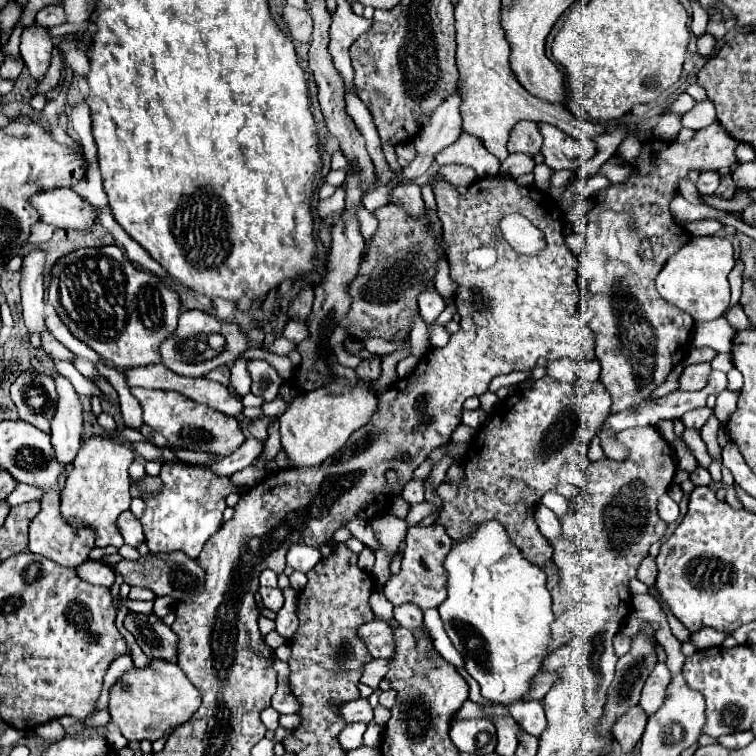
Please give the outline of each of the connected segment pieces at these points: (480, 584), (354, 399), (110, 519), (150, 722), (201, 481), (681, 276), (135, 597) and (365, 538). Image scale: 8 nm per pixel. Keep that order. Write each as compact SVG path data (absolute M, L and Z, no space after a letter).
M497 521L481 525L471 533L465 543L455 543L445 557L445 569L449 577L449 595L439 605L439 615L445 623L445 631L453 641L453 647L465 659L465 671L479 683L481 695L487 701L513 705L523 701L531 689L531 679L541 671L543 659L551 645L551 595L545 587L545 573L535 565L523 561L515 545L511 545L505 529Z
M337 381L337 385L327 385L325 389L315 389L313 393L303 393L297 399L293 399L287 411L279 417L281 449L287 455L291 467L315 467L321 465L327 457L335 455L351 437L351 433L365 421L369 421L369 413L373 411L373 405L377 405L377 397L379 395L371 389L371 383L367 381L357 381L357 385L353 387L345 385L345 381Z
M91 435L89 439L81 441L81 447L73 459L73 467L61 493L61 515L71 525L95 529L97 547L111 545L120 548L124 544L115 521L119 513L127 511L131 505L129 465L133 463L133 459L133 449L125 447L125 443L115 435Z
M151 661L143 669L129 671L111 689L109 713L113 723L119 727L127 741L157 741L167 729L175 729L189 721L189 717L199 709L201 695L195 685L185 677L181 667L173 661Z
M181 459L163 463L161 475L163 491L155 497L145 497L145 515L141 519L147 545L153 553L185 551L189 557L199 557L205 541L221 527L225 499L235 491L229 477L213 473L211 465L187 463Z
M719 235L693 237L665 263L665 269L657 275L657 291L667 303L689 313L695 321L717 319L727 311L729 305L731 291L727 277L733 265L735 265L735 257L729 239Z
M131 587L129 599L131 601L155 601L155 595L145 587Z
M357 519L357 521L349 521L347 527L349 527L349 531L351 531L361 543L365 543L371 551L377 551L377 549L381 547L381 543L377 541L377 537L375 537L375 533L373 533L369 521L361 521L361 519Z

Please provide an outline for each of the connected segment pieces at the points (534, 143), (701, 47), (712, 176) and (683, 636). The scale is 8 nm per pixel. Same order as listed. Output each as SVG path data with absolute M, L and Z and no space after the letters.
M519 121L511 129L511 137L507 143L509 153L525 153L525 155L537 155L541 151L543 137L537 129L537 123L533 121Z
M705 33L703 37L697 39L697 53L699 53L699 55L711 57L713 51L715 51L715 39L713 39L709 33Z
M707 171L707 173L699 175L699 179L697 179L697 191L699 193L711 195L711 193L715 193L717 187L719 187L719 175L717 175L717 171Z
M667 613L667 619L669 619L669 627L671 627L671 633L679 640L681 643L689 642L691 640L691 633L684 627L682 623L679 623L671 613Z

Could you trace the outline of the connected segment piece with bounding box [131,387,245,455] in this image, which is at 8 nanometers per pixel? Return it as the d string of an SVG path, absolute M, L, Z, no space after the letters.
M133 387L131 395L139 401L143 409L143 421L151 425L153 429L157 429L173 447L231 455L245 441L245 435L241 433L235 417L219 413L207 405L189 401L187 397L181 397L179 393Z

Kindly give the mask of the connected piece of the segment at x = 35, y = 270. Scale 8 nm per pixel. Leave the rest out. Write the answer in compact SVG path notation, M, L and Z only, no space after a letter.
M31 251L23 257L23 277L21 277L21 295L23 295L23 319L29 333L43 335L45 331L45 287L43 287L43 267L45 253Z

